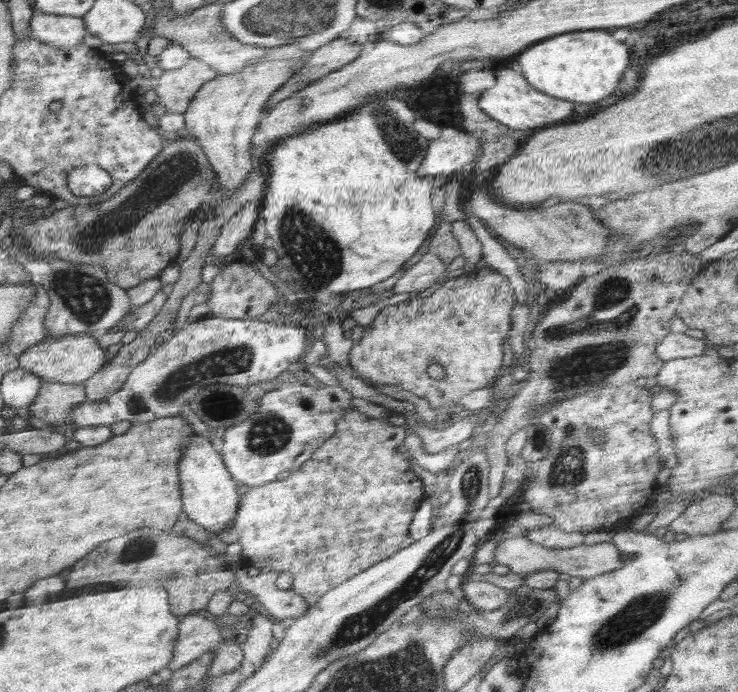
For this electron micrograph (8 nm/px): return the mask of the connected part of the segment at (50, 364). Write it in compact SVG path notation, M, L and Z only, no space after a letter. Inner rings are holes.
M72 334L60 338L46 339L37 343L32 348L26 348L20 357L19 366L32 374L38 375L46 382L58 382L60 384L84 384L96 371L104 367L108 362L104 351L97 344L97 338L88 334Z

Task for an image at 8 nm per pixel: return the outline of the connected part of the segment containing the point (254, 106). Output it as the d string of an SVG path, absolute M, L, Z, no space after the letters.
M277 45L264 50L264 60L260 64L250 64L232 74L217 75L193 96L183 113L187 138L192 138L202 148L218 174L222 199L232 195L232 191L238 189L252 172L251 138L263 118L262 110L266 102L296 70L308 62L310 55L312 51L298 46Z

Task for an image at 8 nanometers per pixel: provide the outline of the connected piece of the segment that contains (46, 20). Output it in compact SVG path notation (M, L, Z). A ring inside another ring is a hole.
M32 8L30 30L31 36L36 40L62 50L70 50L82 44L82 39L88 32L82 17L46 14L38 12L36 8Z

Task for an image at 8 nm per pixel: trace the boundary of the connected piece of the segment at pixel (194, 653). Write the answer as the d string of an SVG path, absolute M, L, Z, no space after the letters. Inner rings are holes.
M192 612L183 616L178 625L178 641L174 645L174 657L168 663L166 674L199 659L204 653L218 648L222 642L220 630L213 616Z

